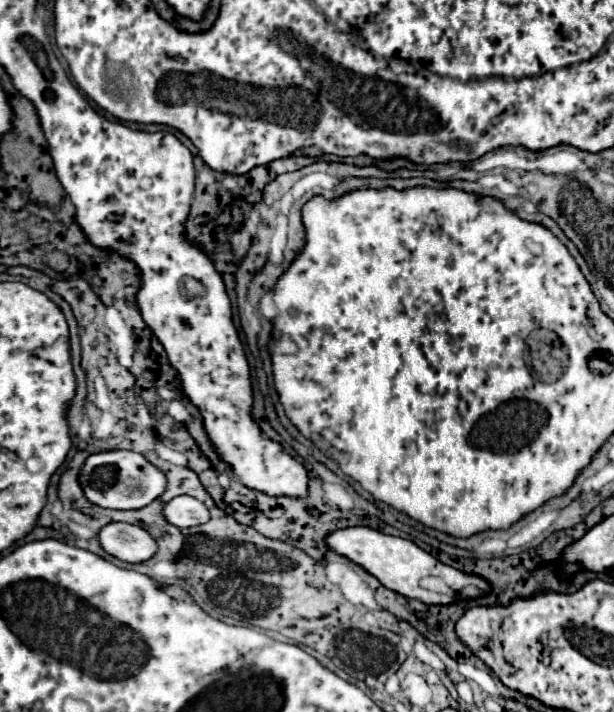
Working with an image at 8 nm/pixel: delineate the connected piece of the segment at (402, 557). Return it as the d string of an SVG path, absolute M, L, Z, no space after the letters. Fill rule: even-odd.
M346 527L346 529L338 529L334 533L328 533L324 543L326 543L328 549L336 551L338 555L342 555L342 557L350 559L352 563L360 565L362 569L366 569L386 589L392 589L392 591L396 591L396 593L400 593L404 597L418 599L418 601L428 603L428 605L448 605L452 601L474 599L474 597L484 595L486 591L490 591L488 585L484 585L484 581L480 581L480 577L466 575L466 573L462 573L462 571L458 571L454 567L448 567L448 565L440 563L436 557L432 557L430 553L422 551L418 545L414 545L408 539L392 537L392 535L386 535L386 533L370 529L370 527ZM428 575L440 577L452 589L452 595L440 595L440 593L422 589L420 587L420 579L428 577Z

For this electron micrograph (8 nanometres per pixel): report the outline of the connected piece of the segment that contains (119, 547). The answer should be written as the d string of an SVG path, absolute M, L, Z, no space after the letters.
M108 523L98 533L102 549L126 563L148 561L156 553L156 541L138 525Z

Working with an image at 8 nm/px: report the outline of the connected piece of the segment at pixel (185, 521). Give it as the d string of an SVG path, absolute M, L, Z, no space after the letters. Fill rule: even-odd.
M180 495L168 501L162 507L162 515L170 525L176 525L176 527L196 527L210 519L210 513L204 507L204 503L188 495Z

